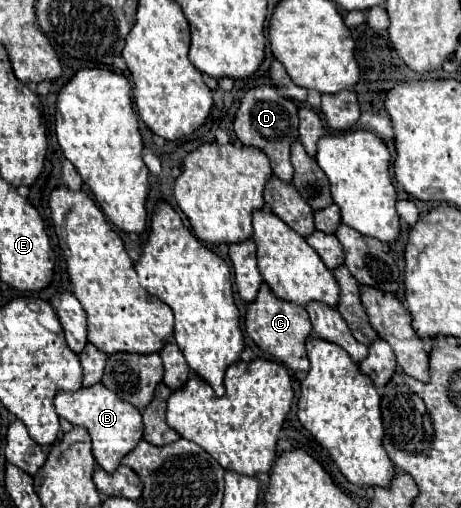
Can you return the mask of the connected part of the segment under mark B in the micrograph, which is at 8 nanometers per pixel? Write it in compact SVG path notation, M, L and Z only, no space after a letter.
M95 383L95 387L81 387L77 391L59 391L53 403L59 417L67 419L71 425L87 427L93 441L93 455L97 463L109 473L117 469L119 461L143 437L143 421L141 421L139 409L131 407L131 403L121 401L115 393L111 393L101 383Z

